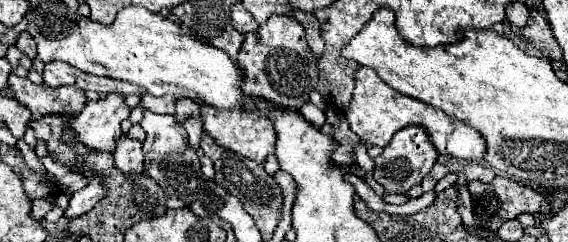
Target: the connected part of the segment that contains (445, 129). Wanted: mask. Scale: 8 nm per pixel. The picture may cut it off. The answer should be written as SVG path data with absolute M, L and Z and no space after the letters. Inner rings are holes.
M362 67L354 75L354 95L350 103L350 111L346 113L346 119L350 123L350 129L364 141L366 145L378 145L386 147L396 131L409 125L422 126L436 151L439 154L450 155L456 159L468 159L468 161L482 161L486 157L486 143L480 133L457 119L446 115L441 109L430 107L426 103L420 103L418 99L406 97L398 91L394 91L390 85L386 85L374 69Z

